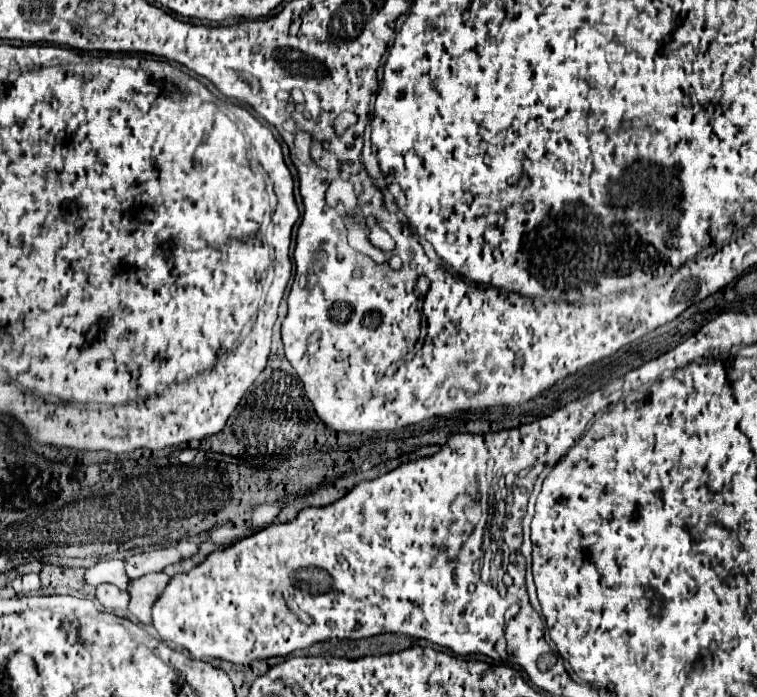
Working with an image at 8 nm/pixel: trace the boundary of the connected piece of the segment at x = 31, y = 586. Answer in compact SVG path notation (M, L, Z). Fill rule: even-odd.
M24 574L16 580L12 580L12 588L16 590L16 594L22 594L22 596L30 594L40 588L40 578L36 574Z

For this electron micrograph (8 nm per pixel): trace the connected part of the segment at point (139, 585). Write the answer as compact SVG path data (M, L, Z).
M154 572L154 574L146 574L142 578L130 580L130 604L128 610L142 622L142 624L150 624L150 610L152 604L156 602L158 594L166 588L170 576L166 576L164 572Z

